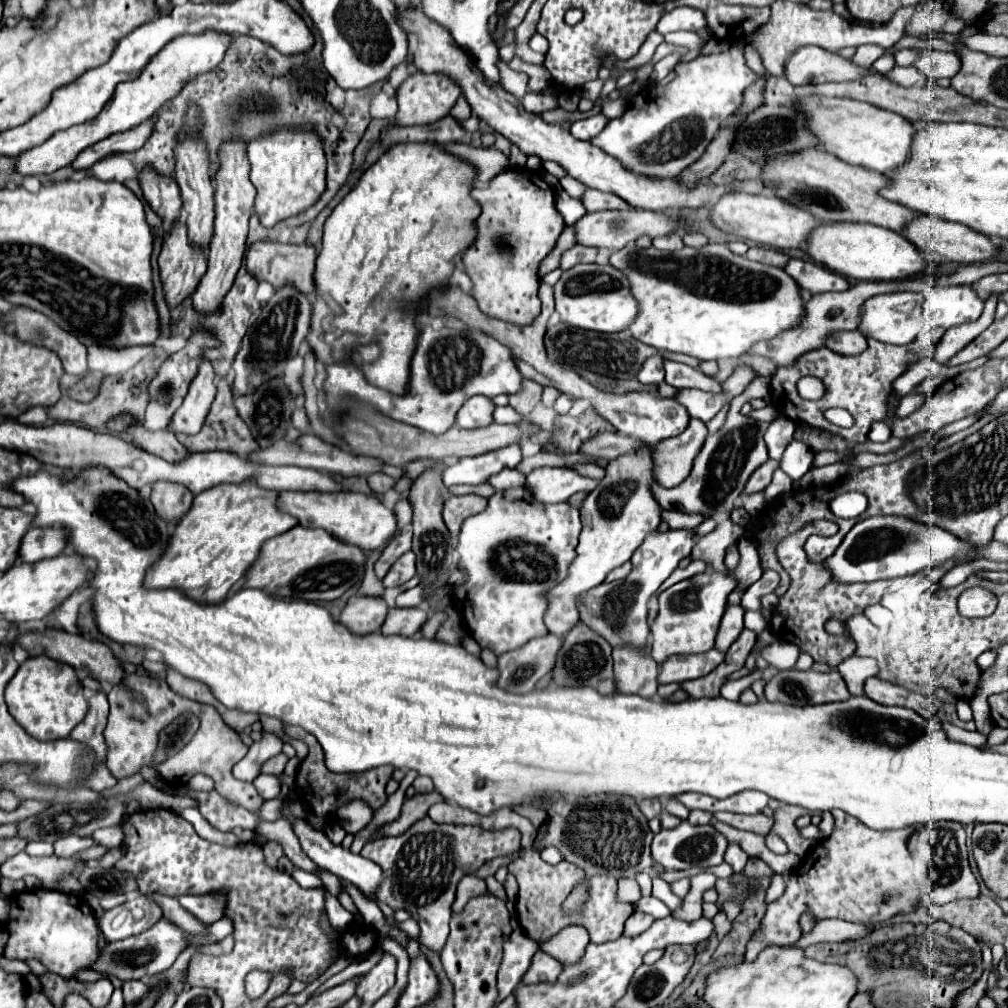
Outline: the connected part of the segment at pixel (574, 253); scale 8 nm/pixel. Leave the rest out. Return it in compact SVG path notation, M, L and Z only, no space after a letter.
M578 244L578 246L564 252L560 268L568 270L568 268L572 268L576 264L582 264L582 262L596 262L596 256L598 256L598 248L588 248L588 246Z

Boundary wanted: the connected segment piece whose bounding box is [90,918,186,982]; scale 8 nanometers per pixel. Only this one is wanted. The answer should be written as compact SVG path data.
M162 918L160 922L156 922L156 926L146 930L144 934L136 934L136 936L124 938L120 942L108 942L98 952L98 960L90 966L90 970L106 974L106 976L116 976L122 982L126 982L126 980L144 980L146 982L150 976L166 972L184 948L186 948L186 932Z

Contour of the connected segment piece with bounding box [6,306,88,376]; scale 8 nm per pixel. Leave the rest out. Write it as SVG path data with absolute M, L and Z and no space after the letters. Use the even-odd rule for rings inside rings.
M16 306L8 316L6 322L14 324L14 332L20 340L36 344L36 346L46 346L48 350L54 350L58 358L62 360L62 366L68 374L74 376L86 376L88 364L86 364L86 346L80 344L72 334L56 326L48 316Z

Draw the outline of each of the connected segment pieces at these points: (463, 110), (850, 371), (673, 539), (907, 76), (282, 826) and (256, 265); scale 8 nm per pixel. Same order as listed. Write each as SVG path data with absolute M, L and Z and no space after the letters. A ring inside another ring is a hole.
M460 96L458 98L458 102L454 104L454 108L452 108L452 112L450 112L450 116L452 118L456 118L456 120L468 120L470 118L470 106L468 106L468 102Z
M934 328L930 332L924 332L924 336L916 338L914 342L906 344L904 348L894 346L894 344L884 344L878 340L868 340L868 348L858 356L842 356L842 354L836 354L828 348L812 350L812 352L804 354L802 358L798 358L792 366L780 368L776 372L776 378L780 380L780 384L784 388L784 398L796 406L796 418L800 422L806 422L806 424L816 426L816 428L824 428L832 434L846 438L848 442L866 442L870 426L874 422L882 422L888 418L890 402L894 398L892 382L900 374L904 374L910 364L914 364L922 358L930 358L934 354L934 348L940 342L942 334L944 334L944 328ZM802 376L818 376L824 382L826 392L820 400L804 400L798 396L796 382ZM826 408L846 408L854 416L854 426L846 430L846 428L830 424L822 416L822 412Z
M666 530L666 532L654 532L650 534L642 546L634 552L631 558L632 572L628 578L624 578L624 584L600 584L580 598L580 620L588 624L592 630L596 630L600 636L604 636L612 646L622 644L634 644L644 646L648 644L650 628L646 624L648 616L648 600L658 592L662 582L678 568L682 558L688 558L698 536L694 530ZM656 550L656 560L654 560Z
M894 66L886 76L888 76L890 80L898 82L900 86L914 86L914 84L920 82L920 78L922 78L922 74L920 74L914 66L908 66L908 68Z
M280 818L276 822L266 822L260 820L256 830L254 830L262 840L276 840L282 844L284 854L294 862L294 866L308 870L308 872L316 872L316 864L304 854L304 850L300 850L300 842L292 830L292 824L286 818Z
M256 242L250 246L250 252L246 256L248 272L258 276L258 280L270 282L274 288L284 286L284 282L294 284L298 290L302 290L310 300L314 300L314 262L316 262L318 250L310 244L280 244L280 242Z

